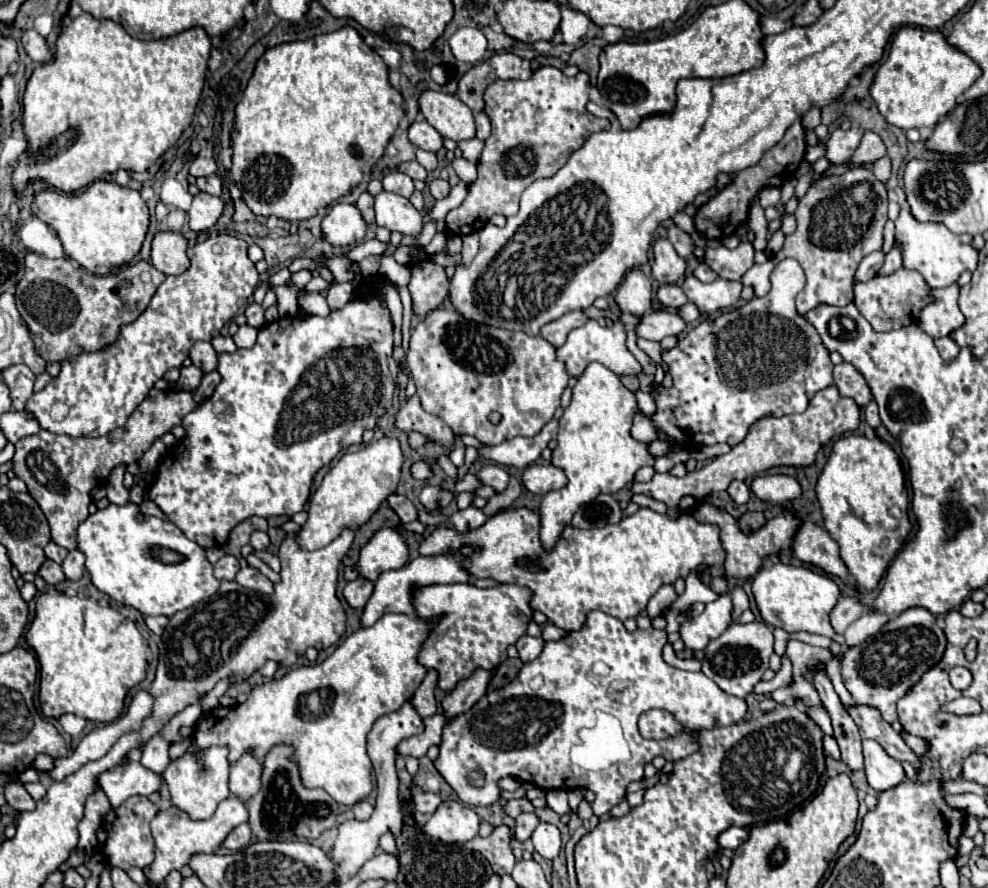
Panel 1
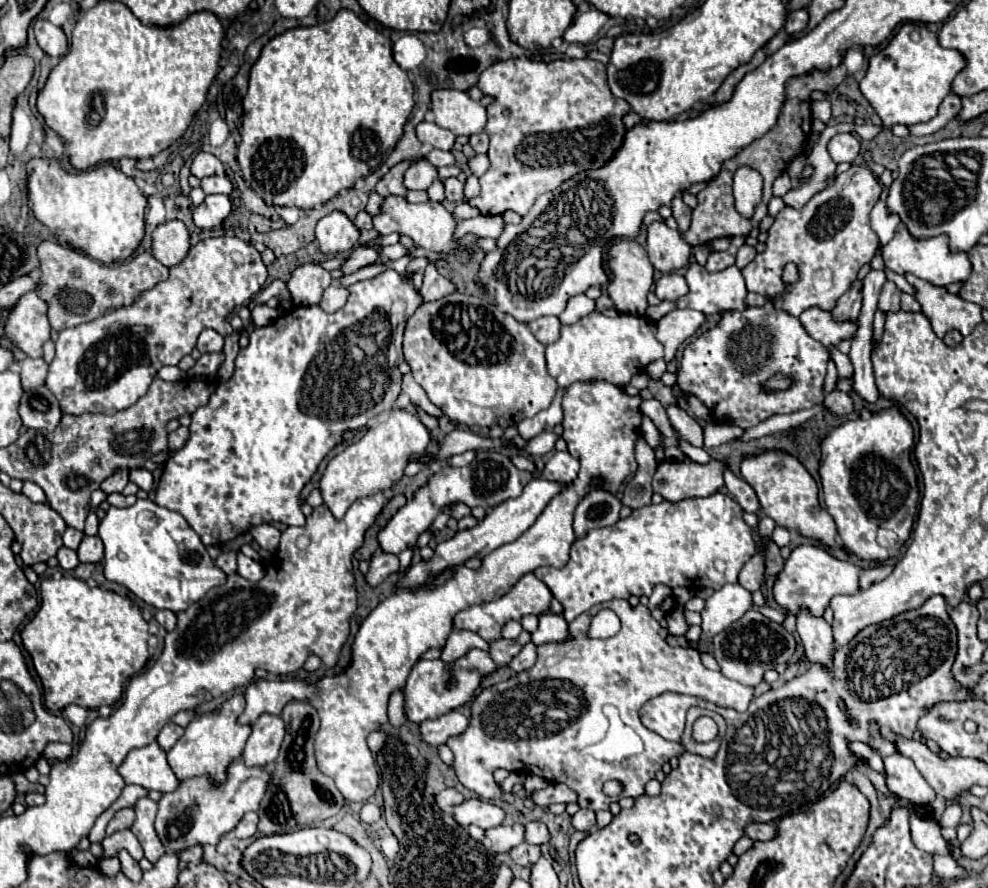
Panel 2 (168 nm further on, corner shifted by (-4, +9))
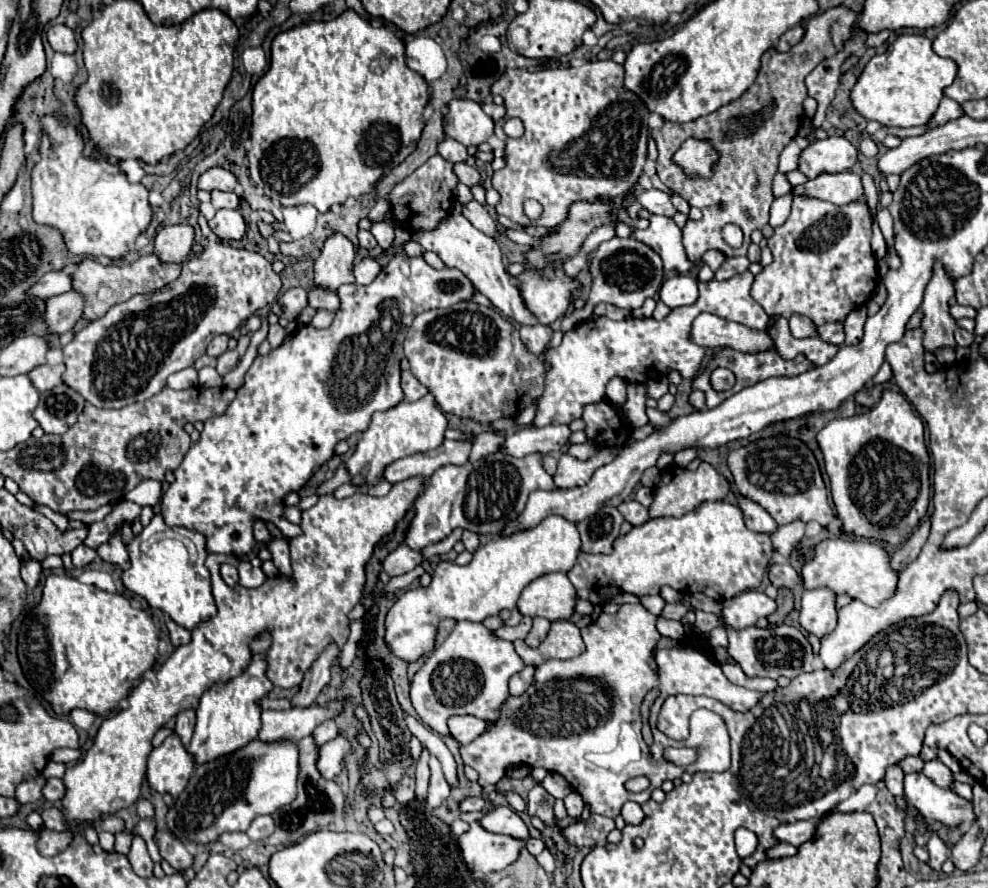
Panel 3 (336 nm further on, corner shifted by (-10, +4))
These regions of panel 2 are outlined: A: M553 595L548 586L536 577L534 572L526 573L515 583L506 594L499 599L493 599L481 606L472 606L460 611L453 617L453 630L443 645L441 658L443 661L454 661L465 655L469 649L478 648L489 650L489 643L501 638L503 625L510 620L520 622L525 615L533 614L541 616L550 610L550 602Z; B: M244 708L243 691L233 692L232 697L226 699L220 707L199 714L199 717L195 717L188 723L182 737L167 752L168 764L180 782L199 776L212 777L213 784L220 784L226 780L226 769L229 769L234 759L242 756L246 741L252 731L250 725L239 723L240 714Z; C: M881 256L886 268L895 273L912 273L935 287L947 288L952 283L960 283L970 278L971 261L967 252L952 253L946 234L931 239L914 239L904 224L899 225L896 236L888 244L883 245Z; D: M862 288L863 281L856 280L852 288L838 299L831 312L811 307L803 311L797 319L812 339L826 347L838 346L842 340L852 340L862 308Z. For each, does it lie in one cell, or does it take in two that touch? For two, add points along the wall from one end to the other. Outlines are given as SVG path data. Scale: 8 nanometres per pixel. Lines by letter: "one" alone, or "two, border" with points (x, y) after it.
A: two, border (454, 629), (466, 628), (474, 630), (488, 643)
B: one
C: one
D: two, border (831, 312), (831, 316), (836, 321), (855, 321)

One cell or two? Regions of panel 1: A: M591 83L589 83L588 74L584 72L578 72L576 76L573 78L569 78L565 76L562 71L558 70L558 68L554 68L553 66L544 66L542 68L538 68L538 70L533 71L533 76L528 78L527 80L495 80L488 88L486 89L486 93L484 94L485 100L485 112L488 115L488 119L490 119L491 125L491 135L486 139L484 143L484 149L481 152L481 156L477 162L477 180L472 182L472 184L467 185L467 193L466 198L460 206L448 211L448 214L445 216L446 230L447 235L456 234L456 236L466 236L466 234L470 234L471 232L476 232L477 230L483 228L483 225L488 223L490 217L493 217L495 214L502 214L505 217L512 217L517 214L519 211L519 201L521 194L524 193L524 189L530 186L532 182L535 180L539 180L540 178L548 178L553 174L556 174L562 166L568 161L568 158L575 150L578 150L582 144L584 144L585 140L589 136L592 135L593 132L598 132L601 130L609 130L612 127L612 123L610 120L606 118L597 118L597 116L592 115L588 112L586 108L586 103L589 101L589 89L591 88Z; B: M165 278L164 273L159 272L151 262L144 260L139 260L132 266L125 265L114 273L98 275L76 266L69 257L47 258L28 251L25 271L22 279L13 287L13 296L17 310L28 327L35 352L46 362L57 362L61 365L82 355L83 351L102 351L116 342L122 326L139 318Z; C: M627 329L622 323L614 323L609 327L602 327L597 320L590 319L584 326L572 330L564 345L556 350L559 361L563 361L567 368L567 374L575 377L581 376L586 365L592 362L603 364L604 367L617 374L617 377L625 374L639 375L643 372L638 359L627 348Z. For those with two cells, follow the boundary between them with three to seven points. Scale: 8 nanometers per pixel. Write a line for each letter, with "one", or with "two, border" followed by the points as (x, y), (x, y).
A: one
B: one
C: one

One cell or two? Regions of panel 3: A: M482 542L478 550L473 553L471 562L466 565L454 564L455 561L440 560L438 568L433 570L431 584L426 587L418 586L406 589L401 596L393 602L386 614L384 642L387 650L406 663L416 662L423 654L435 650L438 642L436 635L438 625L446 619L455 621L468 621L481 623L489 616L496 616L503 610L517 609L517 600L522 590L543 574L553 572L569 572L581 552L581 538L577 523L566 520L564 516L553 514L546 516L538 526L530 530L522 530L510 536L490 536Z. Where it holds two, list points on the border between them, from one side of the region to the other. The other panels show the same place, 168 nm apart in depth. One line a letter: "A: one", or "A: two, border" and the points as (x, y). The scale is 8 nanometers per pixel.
A: one

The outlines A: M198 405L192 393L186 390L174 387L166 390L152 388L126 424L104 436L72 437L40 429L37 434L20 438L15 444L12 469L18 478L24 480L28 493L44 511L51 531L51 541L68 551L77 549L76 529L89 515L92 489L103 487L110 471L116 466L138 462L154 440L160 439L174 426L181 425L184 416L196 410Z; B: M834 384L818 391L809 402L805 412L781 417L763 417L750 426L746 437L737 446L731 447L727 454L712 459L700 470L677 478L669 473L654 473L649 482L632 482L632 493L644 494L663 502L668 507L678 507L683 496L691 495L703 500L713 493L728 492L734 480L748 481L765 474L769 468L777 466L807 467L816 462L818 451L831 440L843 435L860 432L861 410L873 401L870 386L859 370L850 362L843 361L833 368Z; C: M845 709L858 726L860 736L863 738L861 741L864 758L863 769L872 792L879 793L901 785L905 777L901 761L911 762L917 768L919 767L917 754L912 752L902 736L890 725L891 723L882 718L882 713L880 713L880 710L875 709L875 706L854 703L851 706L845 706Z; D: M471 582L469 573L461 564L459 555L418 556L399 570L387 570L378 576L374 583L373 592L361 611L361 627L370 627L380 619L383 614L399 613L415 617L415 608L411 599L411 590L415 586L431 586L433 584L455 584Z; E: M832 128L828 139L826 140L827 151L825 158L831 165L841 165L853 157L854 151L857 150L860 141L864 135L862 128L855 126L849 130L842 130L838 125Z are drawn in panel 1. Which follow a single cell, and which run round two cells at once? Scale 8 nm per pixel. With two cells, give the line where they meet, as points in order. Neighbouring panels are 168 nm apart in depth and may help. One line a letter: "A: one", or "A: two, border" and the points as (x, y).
A: one
B: two, border (833, 384), (843, 395), (851, 397), (860, 408)
C: two, border (863, 739), (873, 739), (890, 756), (900, 761)
D: one
E: one

